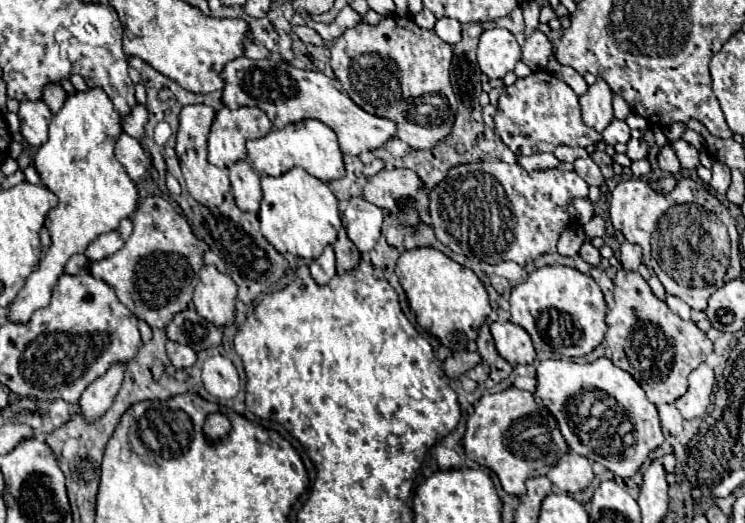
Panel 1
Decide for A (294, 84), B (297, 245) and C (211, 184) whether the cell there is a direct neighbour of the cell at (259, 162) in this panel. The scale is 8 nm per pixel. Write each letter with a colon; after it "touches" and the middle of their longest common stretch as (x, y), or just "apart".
A: touches (320, 122)
B: touches (302, 168)
C: apart

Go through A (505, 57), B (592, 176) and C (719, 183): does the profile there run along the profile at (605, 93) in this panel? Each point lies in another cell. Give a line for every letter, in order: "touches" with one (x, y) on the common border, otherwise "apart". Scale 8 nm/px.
A: apart
B: apart
C: apart

